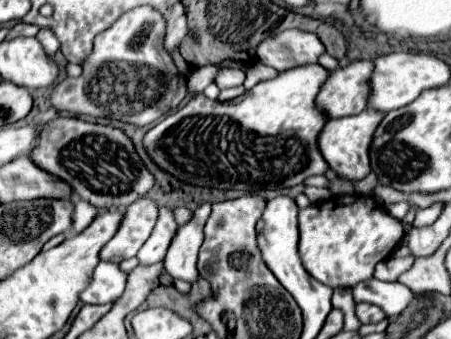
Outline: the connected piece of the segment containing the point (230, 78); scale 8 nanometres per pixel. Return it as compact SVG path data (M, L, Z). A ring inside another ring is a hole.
M217 64L217 66L219 66L219 74L215 78L215 84L217 84L219 90L243 84L243 80L245 80L245 72L243 70L239 70L239 68L223 68L221 64Z

